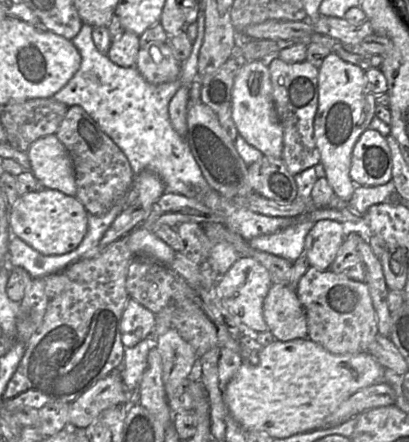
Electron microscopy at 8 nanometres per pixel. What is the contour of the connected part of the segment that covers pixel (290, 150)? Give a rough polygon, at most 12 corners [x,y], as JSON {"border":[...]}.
{"border":[[275,57],[268,67],[294,176],[320,163],[314,132],[319,69]]}

